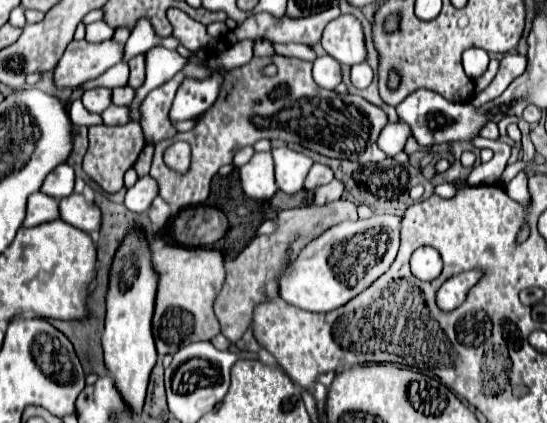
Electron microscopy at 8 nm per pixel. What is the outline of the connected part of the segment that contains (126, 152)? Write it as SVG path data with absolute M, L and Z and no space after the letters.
M128 122L124 126L90 126L88 132L90 146L84 156L84 172L98 182L106 192L118 192L124 186L124 174L130 170L146 146L142 126L138 122Z

